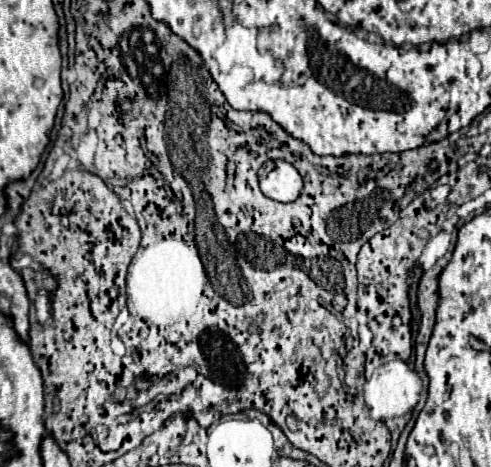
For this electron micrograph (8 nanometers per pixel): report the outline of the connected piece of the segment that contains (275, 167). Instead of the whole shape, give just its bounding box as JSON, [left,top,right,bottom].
[258,160,302,202]

